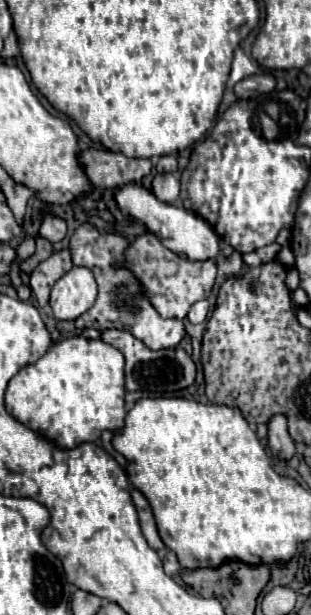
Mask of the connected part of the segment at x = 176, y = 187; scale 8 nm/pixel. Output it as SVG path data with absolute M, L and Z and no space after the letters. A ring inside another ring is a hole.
M174 173L156 175L152 181L152 193L164 203L178 203L180 195L180 181Z

